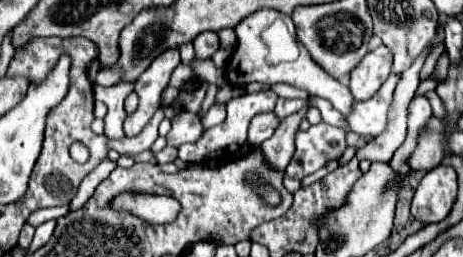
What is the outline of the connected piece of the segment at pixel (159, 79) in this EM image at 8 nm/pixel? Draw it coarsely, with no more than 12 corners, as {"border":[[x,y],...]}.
{"border":[[164,50],[140,74],[138,108],[124,120],[136,136],[160,108],[160,94],[180,64],[178,50]]}

